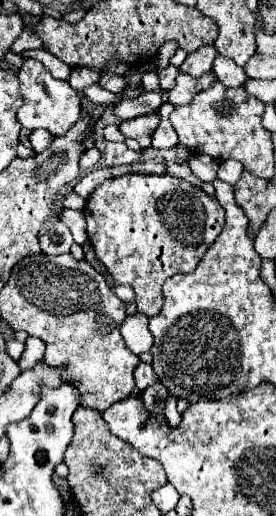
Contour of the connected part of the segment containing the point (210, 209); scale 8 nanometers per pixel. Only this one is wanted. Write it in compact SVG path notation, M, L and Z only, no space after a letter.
M142 174L104 180L86 200L84 218L96 258L116 284L134 288L138 312L148 318L162 308L162 284L178 272L194 270L224 224L222 206L198 186L174 176Z

